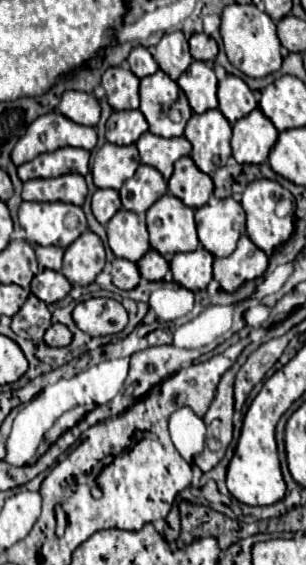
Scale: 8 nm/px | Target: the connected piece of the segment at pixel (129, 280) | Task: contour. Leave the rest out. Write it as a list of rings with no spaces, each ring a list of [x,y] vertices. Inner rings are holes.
[[[113,259],[111,277],[113,277],[113,285],[123,289],[123,291],[135,289],[139,285],[139,281],[141,281],[137,265],[131,263],[131,261],[125,261],[125,259]]]

